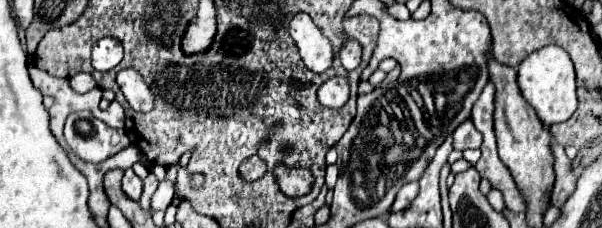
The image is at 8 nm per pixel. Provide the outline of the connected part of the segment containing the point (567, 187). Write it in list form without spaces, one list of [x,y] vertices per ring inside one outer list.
[[[552,143],[552,149],[554,149],[554,157],[556,157],[556,185],[554,185],[552,203],[554,203],[554,207],[560,209],[568,201],[568,197],[574,193],[578,177],[572,171],[572,163],[566,157],[564,147]]]

